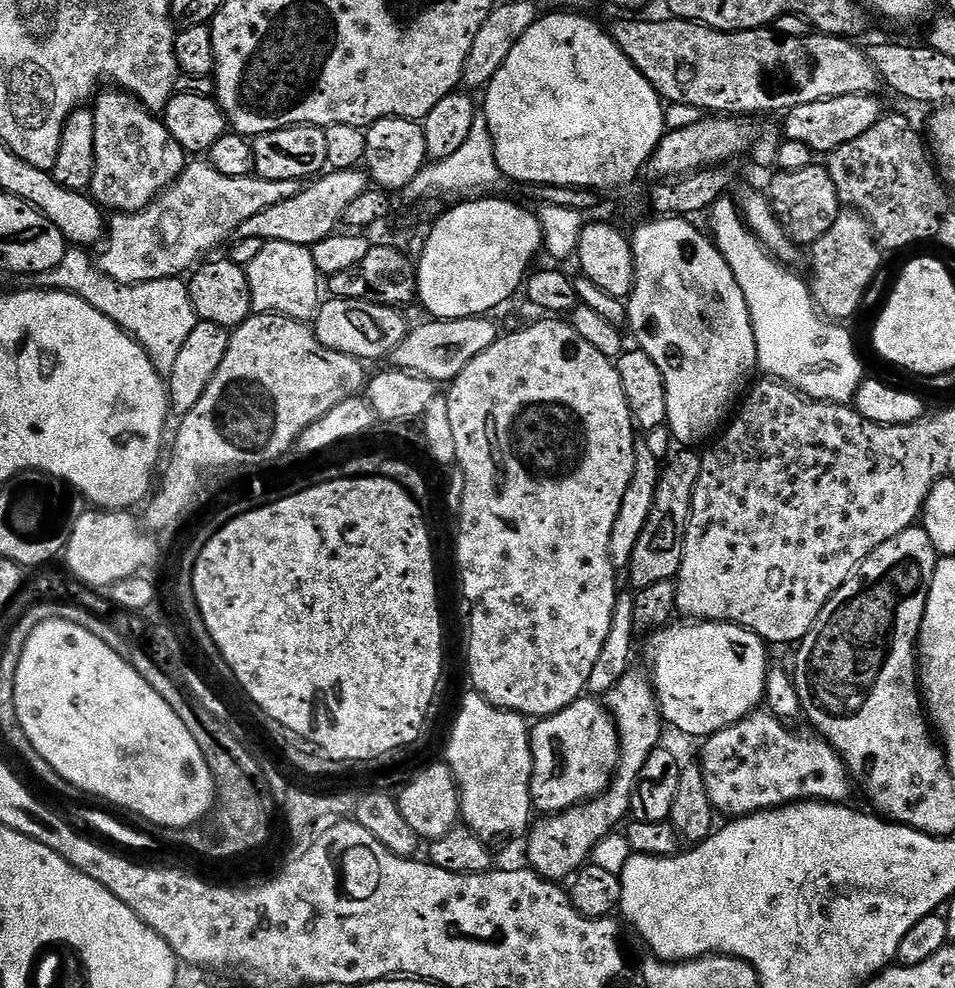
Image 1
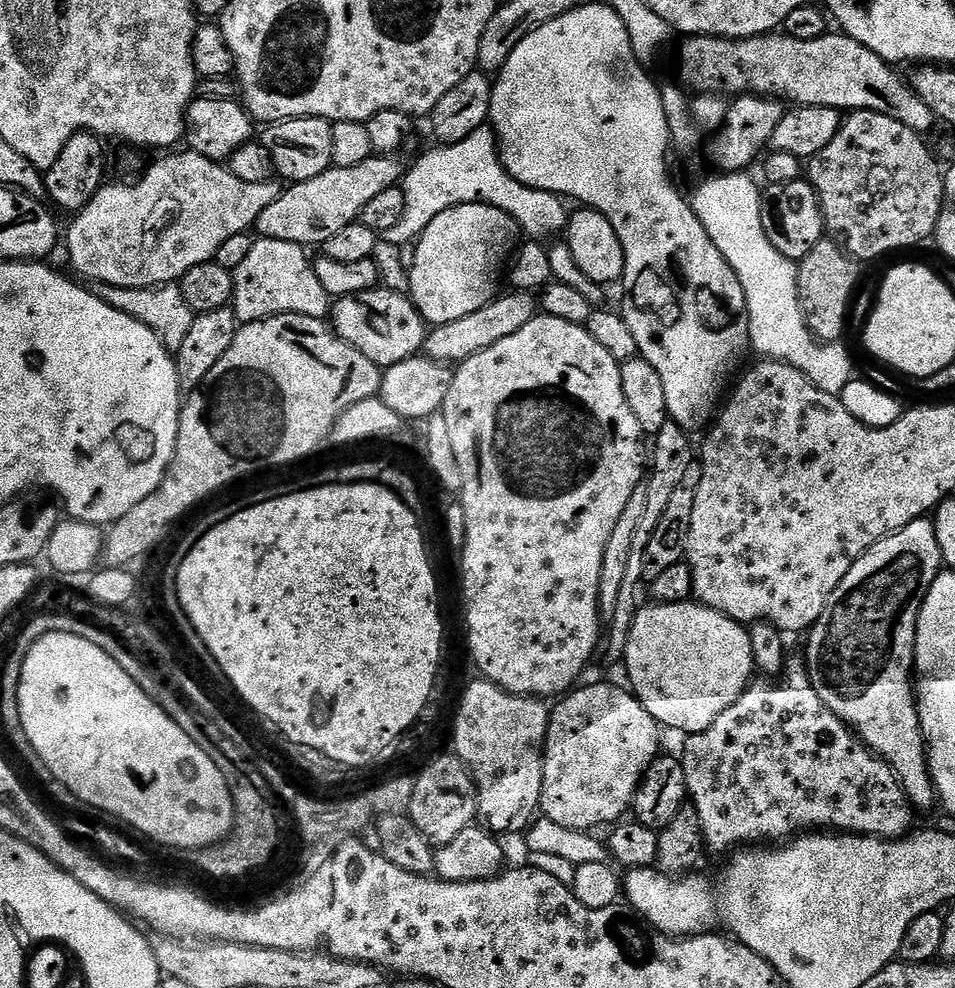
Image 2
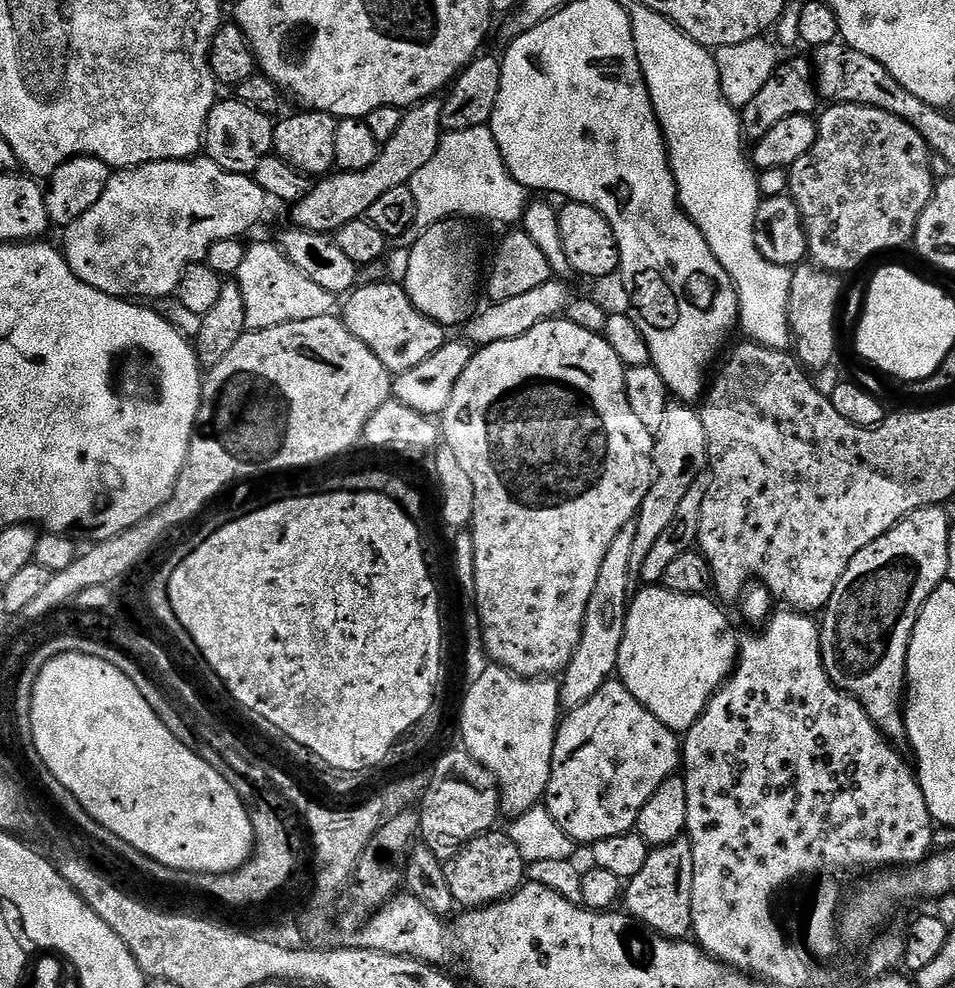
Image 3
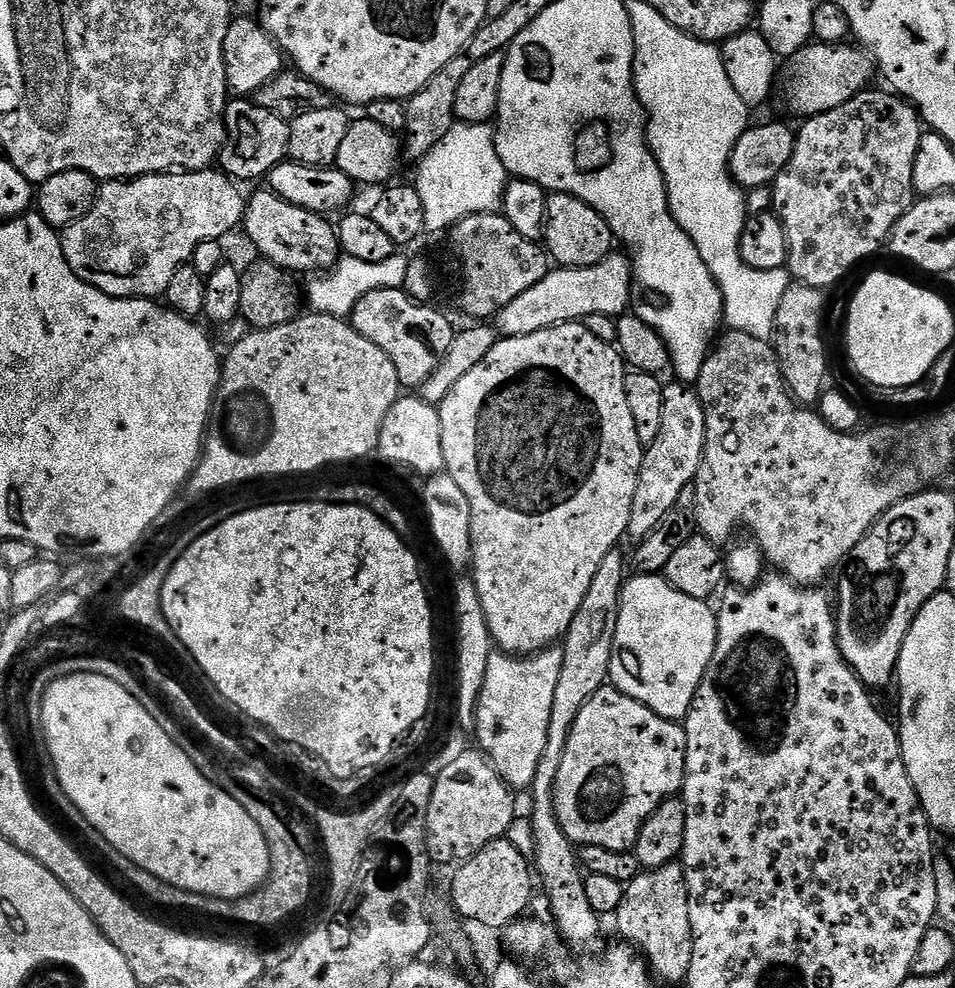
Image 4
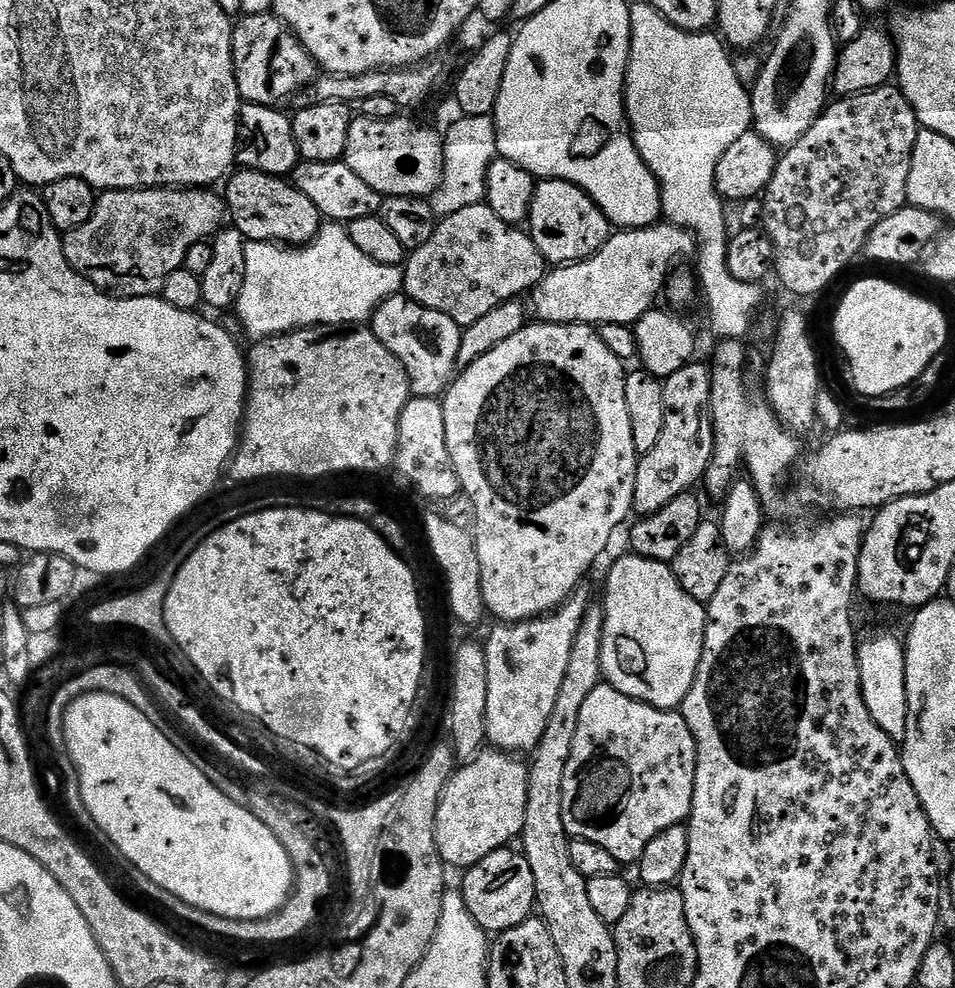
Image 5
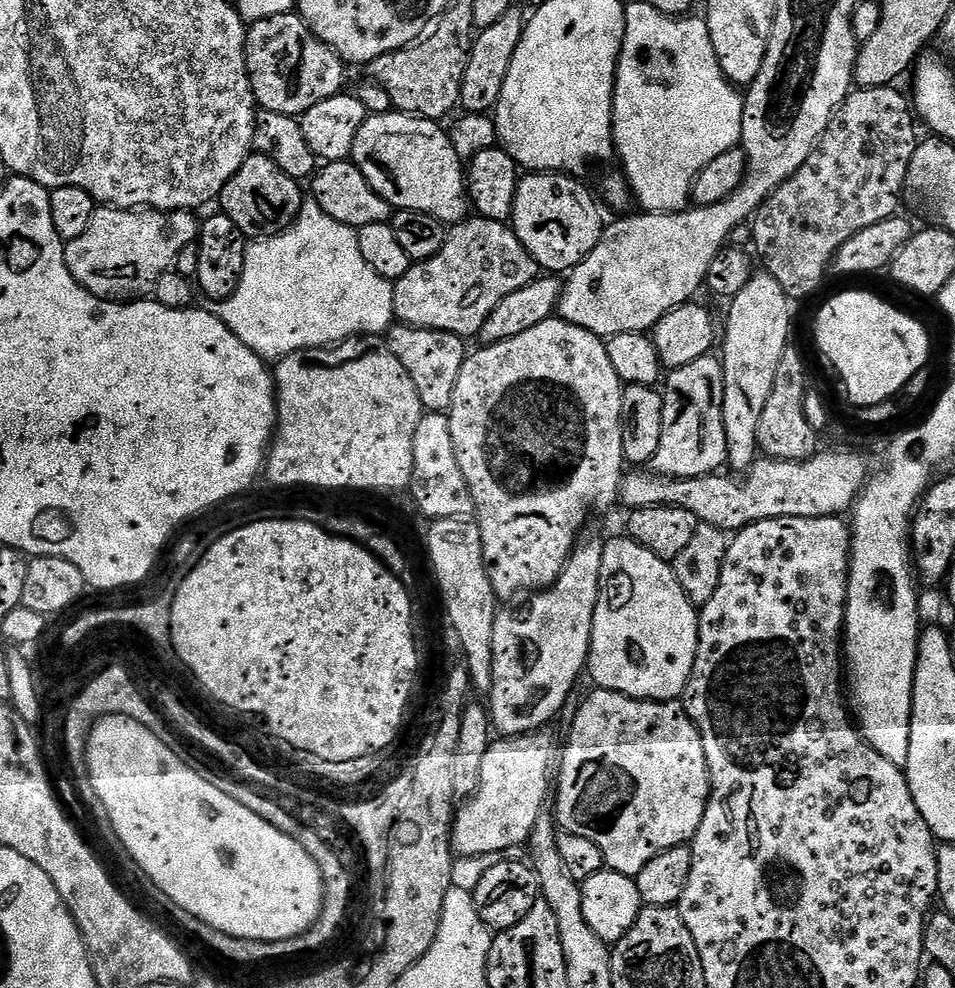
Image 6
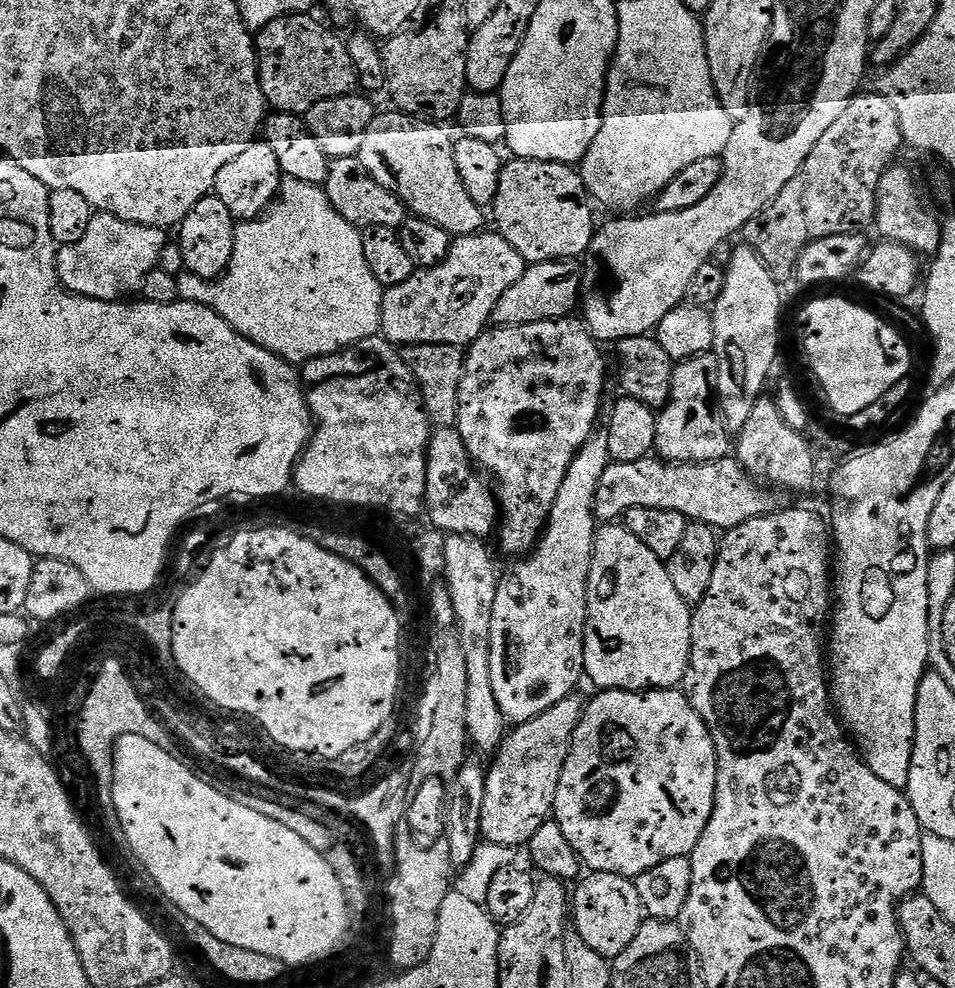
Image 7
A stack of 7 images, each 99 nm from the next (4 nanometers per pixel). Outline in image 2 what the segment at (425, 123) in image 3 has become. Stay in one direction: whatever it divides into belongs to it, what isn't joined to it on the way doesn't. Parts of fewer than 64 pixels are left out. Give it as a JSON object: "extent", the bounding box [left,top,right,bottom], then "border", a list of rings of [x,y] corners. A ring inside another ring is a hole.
{"extent":[255,154,406,246],"border":[[[373,154],[366,162],[358,162],[358,166],[333,166],[318,174],[318,178],[289,183],[288,188],[285,187],[280,196],[274,198],[274,202],[270,202],[270,206],[266,206],[262,214],[258,214],[255,235],[303,246],[323,246],[344,227],[357,223],[363,208],[377,194],[382,194],[382,190],[390,190],[401,183],[406,168],[396,159],[392,154]]]}

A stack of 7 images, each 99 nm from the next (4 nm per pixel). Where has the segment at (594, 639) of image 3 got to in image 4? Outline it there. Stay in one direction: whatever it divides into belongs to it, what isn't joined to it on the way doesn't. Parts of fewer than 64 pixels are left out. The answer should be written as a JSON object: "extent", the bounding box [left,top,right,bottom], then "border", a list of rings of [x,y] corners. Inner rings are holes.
{"extent":[530,551,626,954],"border":[[[619,551],[606,554],[602,566],[598,566],[598,574],[594,574],[594,582],[590,582],[590,590],[586,590],[586,598],[582,598],[582,606],[578,606],[578,614],[574,614],[574,622],[570,622],[568,632],[564,635],[562,670],[558,673],[554,703],[550,709],[550,730],[546,730],[546,750],[542,750],[542,762],[538,762],[538,774],[534,774],[534,782],[530,789],[530,819],[536,843],[534,868],[538,873],[539,883],[540,880],[544,883],[544,892],[548,895],[549,906],[552,907],[551,919],[560,934],[560,939],[569,949],[581,948],[582,951],[588,952],[584,954],[595,953],[601,947],[602,916],[594,910],[594,906],[590,906],[590,898],[586,898],[585,873],[582,871],[577,849],[558,822],[556,779],[558,769],[562,767],[562,754],[566,754],[566,742],[570,742],[570,730],[578,719],[578,714],[582,714],[582,706],[586,706],[586,702],[590,702],[590,698],[594,698],[594,694],[598,694],[598,690],[605,687],[610,680],[608,671],[614,650],[614,630],[618,626],[620,599],[626,579],[626,560],[620,555]]]}

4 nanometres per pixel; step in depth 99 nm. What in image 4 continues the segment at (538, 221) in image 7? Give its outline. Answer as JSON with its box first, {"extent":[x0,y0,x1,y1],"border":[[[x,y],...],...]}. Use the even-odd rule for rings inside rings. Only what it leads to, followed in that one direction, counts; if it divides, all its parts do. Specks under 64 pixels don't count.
{"extent":[542,192,614,268],"border":[[[564,192],[549,195],[542,240],[549,257],[557,265],[566,268],[594,266],[610,255],[614,245],[614,237],[607,222],[589,204]]]}

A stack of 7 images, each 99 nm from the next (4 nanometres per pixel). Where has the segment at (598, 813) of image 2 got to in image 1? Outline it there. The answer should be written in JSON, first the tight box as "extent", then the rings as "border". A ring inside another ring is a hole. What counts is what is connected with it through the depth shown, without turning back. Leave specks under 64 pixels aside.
{"extent":[530,698,620,814],"border":[[[581,698],[553,716],[537,719],[530,728],[532,734],[532,806],[537,813],[555,814],[593,800],[612,785],[612,775],[620,761],[620,735],[612,715],[596,698]]]}

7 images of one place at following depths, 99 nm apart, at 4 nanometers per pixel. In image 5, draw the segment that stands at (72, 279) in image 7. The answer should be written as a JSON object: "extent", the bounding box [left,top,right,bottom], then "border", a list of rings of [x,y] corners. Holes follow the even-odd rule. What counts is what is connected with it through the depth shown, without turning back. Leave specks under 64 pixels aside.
{"extent":[63,188,226,296],"border":[[[127,188],[117,192],[101,191],[90,222],[78,226],[73,232],[63,233],[64,253],[82,278],[109,296],[160,296],[166,278],[174,270],[184,267],[187,251],[195,243],[215,237],[226,216],[226,204],[208,188]]]}

